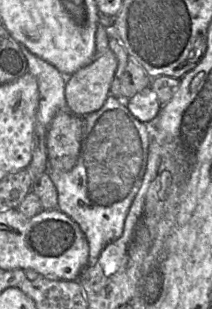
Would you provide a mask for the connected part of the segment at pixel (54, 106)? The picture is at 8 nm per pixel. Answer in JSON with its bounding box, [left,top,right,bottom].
[20,44,69,127]

